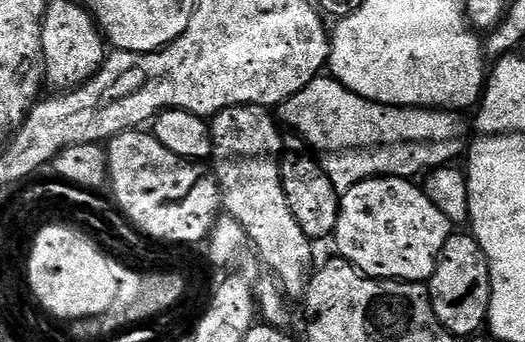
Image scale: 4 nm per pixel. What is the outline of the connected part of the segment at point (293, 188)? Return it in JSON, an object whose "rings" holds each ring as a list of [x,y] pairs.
{"rings":[[[287,135],[284,148],[285,151],[280,157],[280,178],[284,186],[284,198],[288,198],[288,210],[292,210],[292,218],[300,222],[300,230],[308,234],[310,241],[329,241],[333,237],[338,222],[340,194],[334,189],[328,174],[323,170],[322,161],[317,155],[307,151],[303,141],[297,135]]]}

